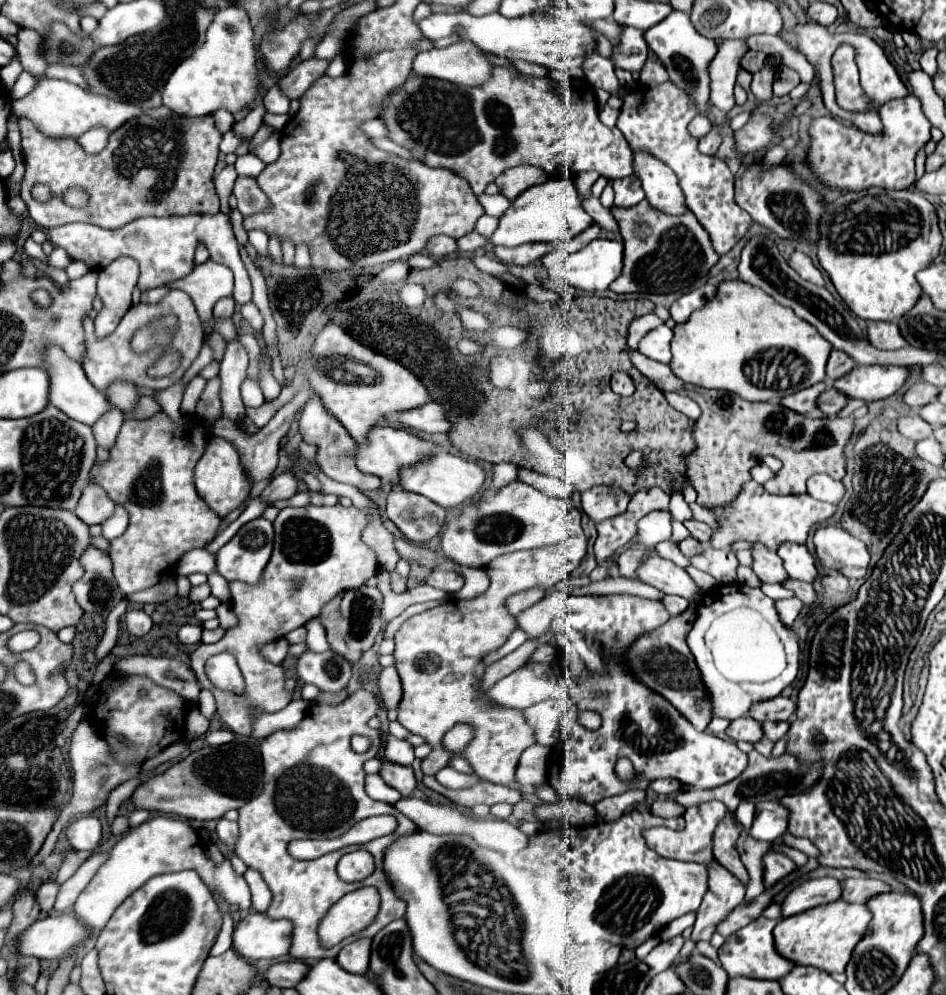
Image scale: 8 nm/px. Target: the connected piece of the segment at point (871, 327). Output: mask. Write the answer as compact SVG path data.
M870 321L868 323L868 341L876 349L902 349L906 345L906 339L900 335L896 323L884 323L884 321Z

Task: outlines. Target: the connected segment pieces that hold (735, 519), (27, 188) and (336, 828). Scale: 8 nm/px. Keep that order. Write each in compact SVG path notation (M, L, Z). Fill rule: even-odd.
M748 481L732 499L732 503L724 503L724 507L714 507L712 513L716 517L718 527L712 529L712 537L708 541L710 547L714 549L726 549L734 541L760 541L768 545L772 551L778 547L778 543L784 541L794 541L794 543L804 543L808 537L808 529L814 525L826 521L832 517L836 511L836 505L830 503L820 503L812 499L808 493L804 495L774 495L768 493L760 483Z
M142 113L140 117L124 123L116 131L110 133L108 145L102 149L102 153L90 155L86 153L76 139L48 139L48 135L40 135L36 131L36 125L30 119L20 119L20 133L22 133L22 149L24 159L28 155L28 171L24 173L22 183L22 199L28 205L30 217L44 225L46 229L50 225L66 225L66 223L92 223L106 229L122 227L138 217L170 217L170 215L216 215L220 211L220 201L212 183L212 173L218 159L218 145L222 141L222 133L218 131L212 115L202 117L186 117L176 115L168 119L168 123L156 123L150 115ZM46 183L52 189L52 199L48 203L40 203L32 199L32 185ZM80 185L90 193L90 207L86 209L72 209L64 205L60 195L72 187Z
M356 691L354 695L350 695L348 699L344 699L338 707L330 707L330 705L320 705L320 707L310 707L306 711L306 717L302 719L302 723L292 729L292 731L276 731L272 733L270 737L266 737L260 745L260 751L262 751L262 765L264 765L264 791L250 799L244 807L240 807L240 819L238 819L238 825L240 825L240 837L238 837L238 843L236 843L236 849L234 853L250 867L250 869L256 869L264 881L268 883L270 891L272 891L272 903L268 907L268 915L272 919L290 919L294 923L294 933L292 933L292 949L290 949L290 955L294 959L302 959L302 961L308 961L308 959L324 959L324 957L336 957L340 947L344 943L350 943L350 941L358 941L362 937L374 937L382 927L386 927L392 919L400 919L404 917L406 913L406 903L394 895L392 891L392 885L388 883L388 877L384 873L384 853L386 849L400 837L404 835L412 835L418 831L416 823L412 823L412 819L408 819L406 815L400 815L400 811L396 811L394 805L388 805L384 801L374 801L366 795L364 791L364 761L366 759L372 759L376 757L376 753L380 751L380 745L382 745L382 739L380 739L380 731L376 729L370 729L366 725L366 721L370 717L374 717L380 709L380 701L374 693L368 693L368 691ZM352 735L364 735L370 739L370 749L366 753L356 753L352 747L350 747L350 737ZM372 815L394 815L398 819L398 829L394 833L390 833L388 837L382 837L382 839L374 839L370 843L364 845L366 851L372 853L374 861L376 861L376 869L370 877L366 877L364 881L360 883L346 883L338 877L336 873L336 863L342 855L350 853L350 851L358 851L356 847L346 847L346 849L340 849L336 853L328 853L320 859L312 859L312 861L298 861L298 859L292 859L286 851L286 845L288 841L292 839L334 839L334 837L340 837L344 835L354 823L362 821L364 817L372 817ZM366 885L372 885L378 889L380 893L380 913L376 915L374 923L364 929L362 933L354 935L352 939L346 939L342 941L342 945L336 945L334 949L322 949L320 943L318 943L318 937L314 933L314 929L318 927L318 921L322 919L322 915L325 915L328 909L344 895L344 893L350 893L358 887L366 887Z

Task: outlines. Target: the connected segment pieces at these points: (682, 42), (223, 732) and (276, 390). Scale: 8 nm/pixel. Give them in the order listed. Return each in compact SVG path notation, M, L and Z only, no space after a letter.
M674 11L662 23L650 27L644 33L644 39L650 45L650 49L658 55L658 59L662 61L664 69L670 75L670 81L676 83L676 87L680 87L680 91L684 91L688 95L688 99L694 105L694 109L698 111L698 115L710 119L710 111L712 111L712 103L710 103L710 83L712 83L710 81L710 63L718 53L718 43L702 37L692 27L690 17L684 11Z
M216 729L216 731L204 733L204 739L206 739L210 745L224 745L224 743L230 743L230 741L234 739L234 733L228 731L228 729Z
M266 359L260 361L260 367L262 367L262 373L260 373L260 387L262 387L262 393L266 399L276 399L280 395L280 383L274 379L272 371L270 371L270 363Z

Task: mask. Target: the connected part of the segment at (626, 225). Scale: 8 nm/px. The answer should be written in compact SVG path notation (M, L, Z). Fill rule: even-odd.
M642 201L630 209L612 207L612 213L620 225L624 241L624 267L618 279L610 283L610 291L618 295L670 293L688 289L718 261L718 253L714 253L708 233L692 213L664 215L662 211L648 207L648 201Z

